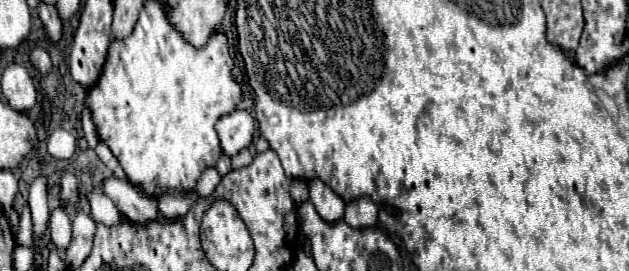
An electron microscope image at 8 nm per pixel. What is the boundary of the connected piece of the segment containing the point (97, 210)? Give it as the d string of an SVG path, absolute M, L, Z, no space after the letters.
M93 189L89 201L91 201L91 217L95 219L95 223L117 225L127 221L127 217L119 211L119 207L101 189Z

